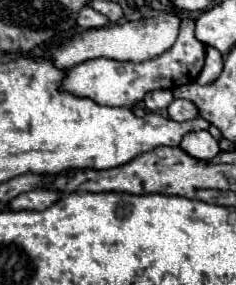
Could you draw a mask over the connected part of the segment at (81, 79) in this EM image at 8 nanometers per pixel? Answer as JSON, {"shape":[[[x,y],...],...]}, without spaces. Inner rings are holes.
{"shape":[[[191,18],[181,20],[181,30],[177,36],[177,42],[161,56],[145,62],[119,62],[119,60],[109,60],[109,58],[95,58],[87,60],[83,64],[73,66],[65,80],[63,80],[63,90],[75,94],[75,96],[85,96],[95,100],[97,104],[105,106],[127,106],[131,108],[133,104],[141,102],[147,92],[161,90],[161,88],[177,88],[183,84],[191,84],[197,80],[203,62],[205,62],[205,44],[201,44],[195,34],[195,22]]]}

